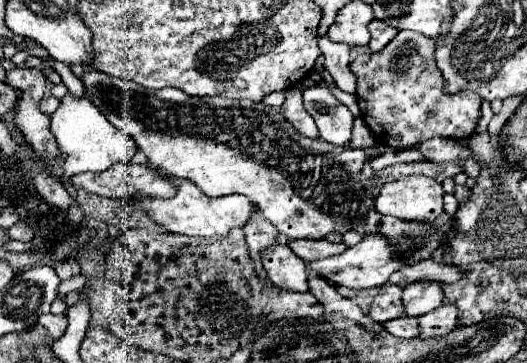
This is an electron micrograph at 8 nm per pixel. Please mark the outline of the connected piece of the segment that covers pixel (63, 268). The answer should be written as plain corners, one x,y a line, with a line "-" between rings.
63,260
61,264
55,264
55,272
57,272
57,276
61,280
67,280
67,278
79,274
81,268
79,268
79,262
77,260

